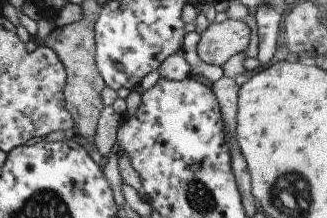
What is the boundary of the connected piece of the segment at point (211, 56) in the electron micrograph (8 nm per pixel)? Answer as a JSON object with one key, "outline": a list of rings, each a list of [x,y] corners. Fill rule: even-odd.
{"outline":[[[228,18],[208,25],[197,38],[196,53],[202,63],[221,66],[248,45],[250,29],[241,20]]]}

